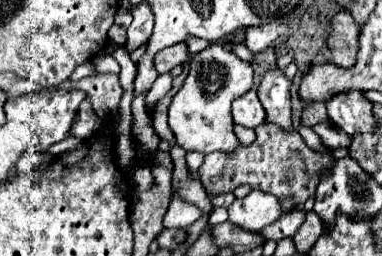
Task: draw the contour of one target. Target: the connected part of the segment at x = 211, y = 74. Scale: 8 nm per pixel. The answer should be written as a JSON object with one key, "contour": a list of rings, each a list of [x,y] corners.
{"contour":[[[211,44],[199,54],[189,52],[187,64],[189,74],[169,104],[169,128],[173,130],[177,144],[185,150],[197,150],[203,154],[235,150],[239,142],[233,134],[231,102],[253,86],[251,64],[239,60],[221,44]]]}

